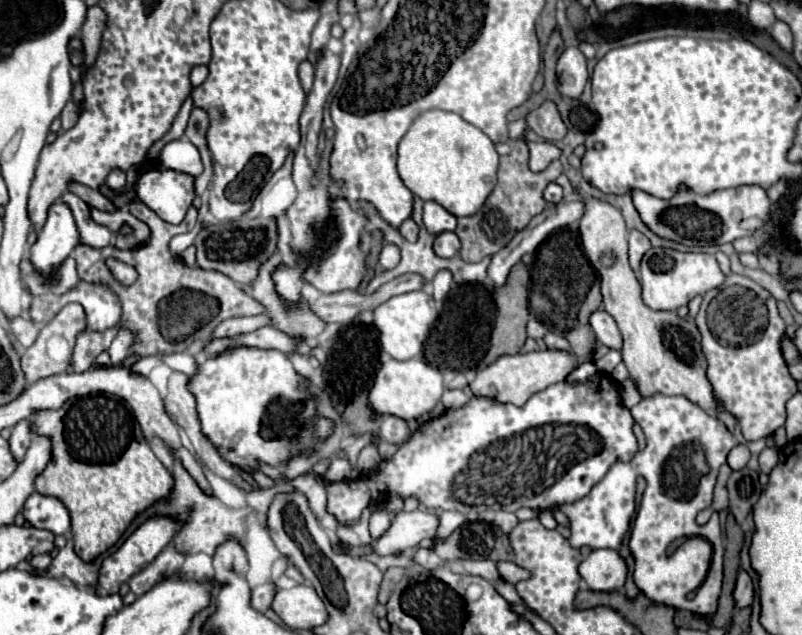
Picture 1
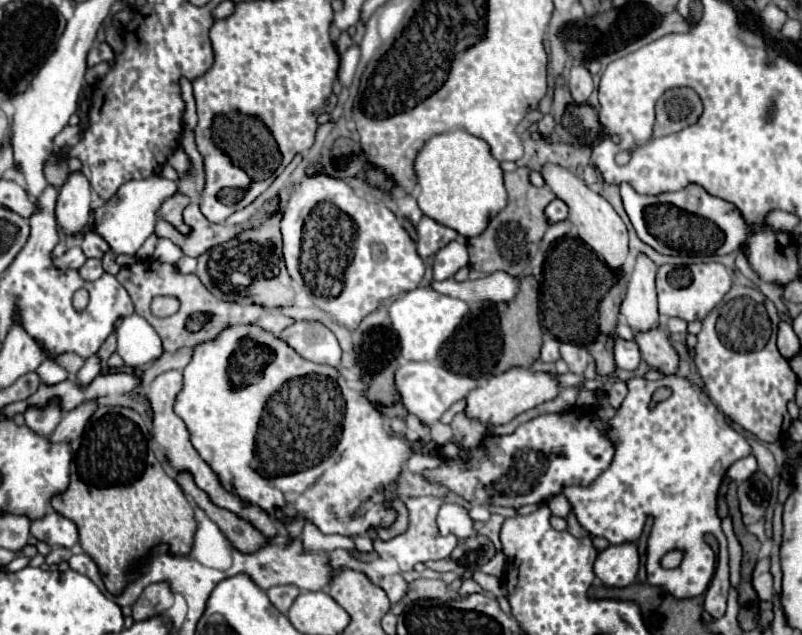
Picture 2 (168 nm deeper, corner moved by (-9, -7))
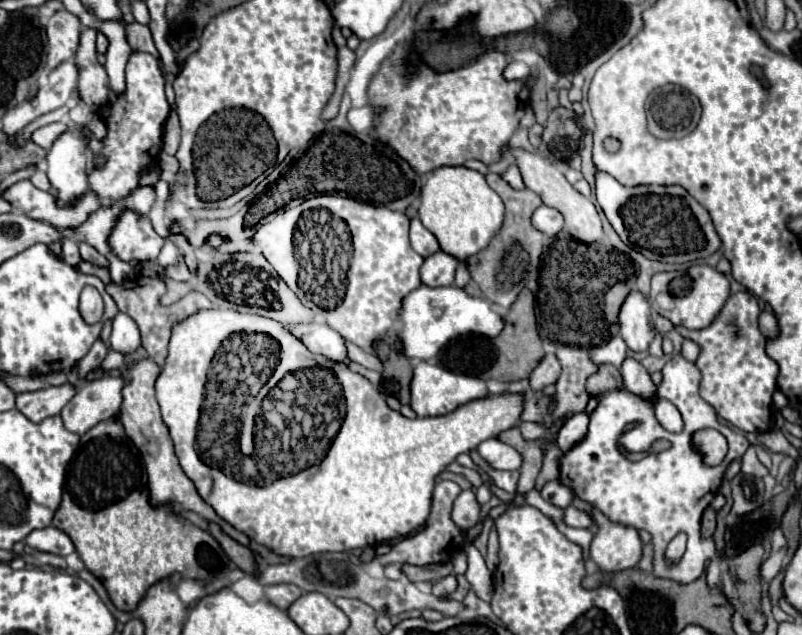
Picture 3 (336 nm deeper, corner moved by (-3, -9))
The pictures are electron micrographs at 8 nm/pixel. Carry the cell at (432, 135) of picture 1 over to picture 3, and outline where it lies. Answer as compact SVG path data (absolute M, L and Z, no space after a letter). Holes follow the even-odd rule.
M441 167L425 181L419 207L421 223L435 235L441 251L457 257L457 261L467 261L471 255L479 253L497 235L503 225L503 201L487 185L485 177L477 171L465 167Z

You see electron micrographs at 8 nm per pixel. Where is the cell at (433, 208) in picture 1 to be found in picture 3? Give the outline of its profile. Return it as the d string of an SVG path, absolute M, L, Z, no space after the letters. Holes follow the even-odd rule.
M417 217L411 219L411 247L421 257L429 257L429 255L439 251L439 243L437 243L435 235L431 231L427 231Z

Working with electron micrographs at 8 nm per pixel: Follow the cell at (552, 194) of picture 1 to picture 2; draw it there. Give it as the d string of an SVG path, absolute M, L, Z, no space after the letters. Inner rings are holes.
M553 199L553 201L547 205L547 209L545 209L545 215L547 215L549 223L567 219L567 213L569 213L569 207L567 207L567 203L563 203L561 199Z

